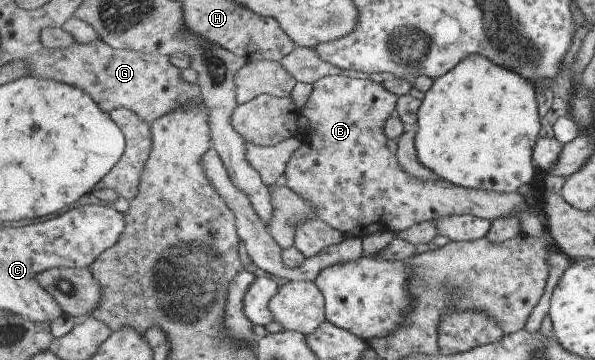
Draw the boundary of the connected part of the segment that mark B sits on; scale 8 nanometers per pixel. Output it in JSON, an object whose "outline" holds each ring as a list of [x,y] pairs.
{"outline":[[[326,76],[314,85],[313,94],[302,110],[308,126],[302,132],[299,148],[291,155],[283,180],[290,189],[315,205],[320,220],[342,231],[347,237],[363,237],[387,231],[395,237],[416,224],[432,222],[447,215],[472,214],[489,220],[520,216],[530,211],[530,203],[520,193],[468,189],[446,180],[422,181],[411,176],[388,149],[386,122],[396,114],[399,97],[384,83],[344,76]]]}

